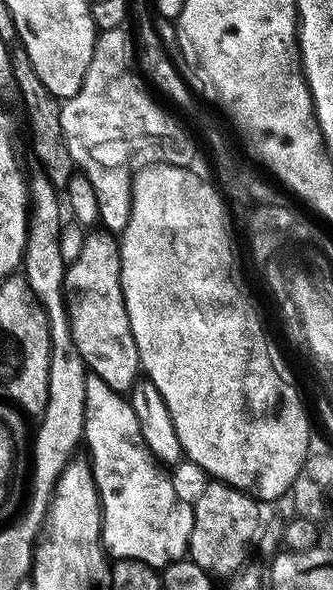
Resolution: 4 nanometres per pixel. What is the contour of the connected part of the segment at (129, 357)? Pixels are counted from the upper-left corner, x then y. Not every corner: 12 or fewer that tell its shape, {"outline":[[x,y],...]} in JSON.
{"outline":[[86,233],[65,304],[86,367],[132,391],[142,368],[121,247]]}

